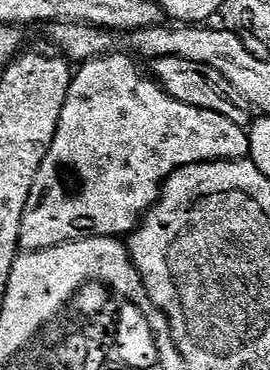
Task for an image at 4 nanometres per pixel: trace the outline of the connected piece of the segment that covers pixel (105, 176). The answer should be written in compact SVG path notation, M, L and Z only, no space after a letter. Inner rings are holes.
M115 50L85 61L79 67L82 69L73 73L56 138L52 138L52 146L36 174L36 182L32 182L28 206L24 206L24 222L20 222L22 252L48 250L93 236L129 237L142 223L143 216L157 203L163 184L173 172L189 164L249 157L250 133L247 129L232 122L232 118L224 118L224 114L188 106L172 98L157 80L142 73L141 66L133 55ZM66 176L75 176L78 185L69 188Z

